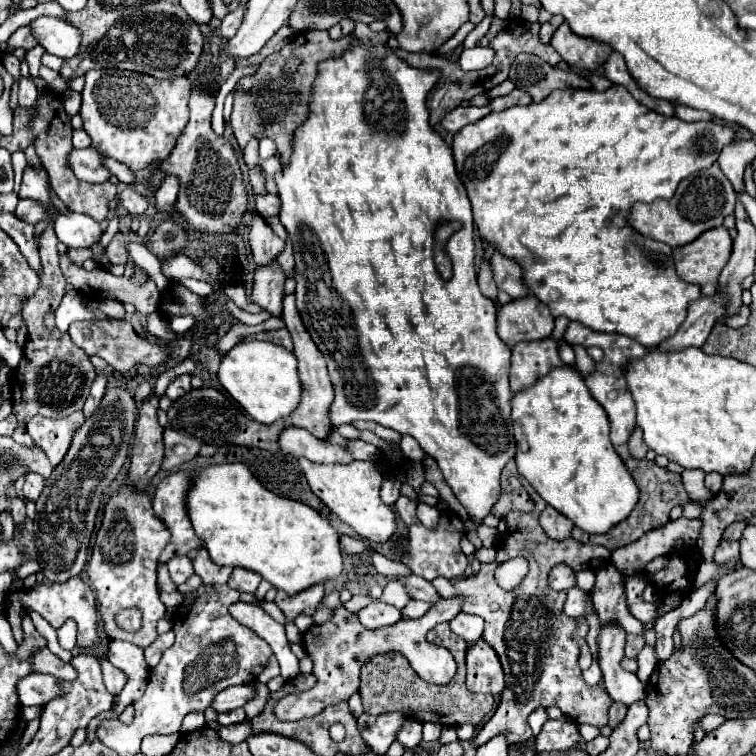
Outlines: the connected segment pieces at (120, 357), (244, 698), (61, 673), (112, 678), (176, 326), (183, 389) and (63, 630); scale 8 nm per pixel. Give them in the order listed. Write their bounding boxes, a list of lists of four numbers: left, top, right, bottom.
[[68,319,170,373],[212,685,256,713],[34,649,76,681],[100,657,126,695],[170,315,196,335],[166,375,192,401],[58,621,76,649]]

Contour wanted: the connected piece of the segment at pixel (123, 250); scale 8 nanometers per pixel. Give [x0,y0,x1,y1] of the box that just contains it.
[108,231,128,263]

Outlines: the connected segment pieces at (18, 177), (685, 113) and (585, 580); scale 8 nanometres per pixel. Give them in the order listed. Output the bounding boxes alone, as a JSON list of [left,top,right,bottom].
[[11,151,27,195],[676,105,714,121],[576,569,596,593]]

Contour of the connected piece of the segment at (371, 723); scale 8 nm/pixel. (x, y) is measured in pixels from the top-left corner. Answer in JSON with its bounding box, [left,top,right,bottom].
[358,713,404,755]

